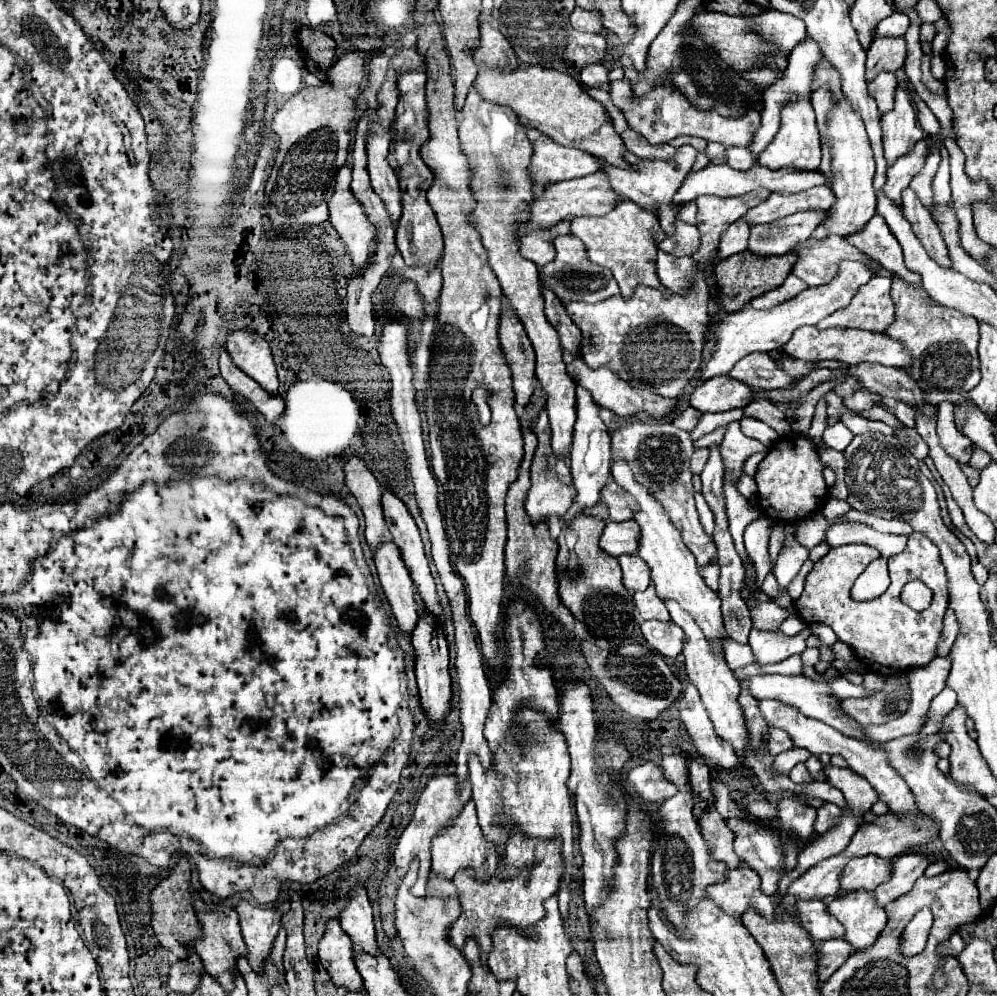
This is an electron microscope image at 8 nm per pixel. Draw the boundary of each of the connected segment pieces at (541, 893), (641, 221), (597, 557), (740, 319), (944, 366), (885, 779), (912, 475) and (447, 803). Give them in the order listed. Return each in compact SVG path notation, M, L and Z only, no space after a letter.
M513 829L511 843L507 845L507 863L515 867L515 863L531 863L531 860L533 861L531 871L527 871L523 879L513 879L511 883L499 883L495 875L491 877L489 883L479 883L477 879L471 879L467 871L463 871L463 875L455 875L453 879L461 903L461 915L447 927L447 941L455 949L463 951L467 939L475 939L481 951L483 967L487 967L487 957L493 951L493 939L489 933L493 933L503 923L509 923L519 931L533 931L535 923L545 917L543 901L555 895L555 887L559 887L559 871L563 869L561 843L541 839L528 840L521 831Z
M623 197L603 217L575 217L571 221L571 235L583 241L587 249L587 257L593 263L611 269L621 289L621 295L631 295L633 287L637 287L639 283L647 283L651 287L659 287L667 291L659 283L659 279L655 279L655 271L651 271L651 259L655 257L657 243L665 239L665 233L659 227L659 219L653 211L643 209L631 199Z
M577 515L573 523L567 523L560 520L562 525L571 525L575 535L577 535L577 543L573 547L575 555L577 555L577 571L573 571L571 565L571 551L567 547L565 539L565 529L563 526L561 534L558 537L559 551L557 555L557 583L559 583L559 597L563 601L565 607L569 607L569 611L573 613L573 617L577 621L581 621L587 631L601 641L599 645L621 645L623 641L627 641L633 635L633 611L635 611L635 603L633 597L627 593L627 589L621 583L621 567L617 563L615 557L611 555L603 555L603 551L599 551L599 535L603 533L603 523L597 517L589 517L589 515Z
M867 257L867 261L841 261L837 275L819 287L807 287L803 289L795 299L789 299L785 303L779 303L771 309L757 311L751 305L745 305L737 313L721 315L717 323L713 323L713 353L705 363L705 369L701 371L701 379L711 379L715 375L727 375L737 361L741 361L745 355L755 351L773 351L779 349L783 343L787 343L795 329L803 325L817 325L821 319L831 315L837 309L843 309L851 303L853 295L861 285L865 285L871 277L875 277L871 269L873 259Z
M893 277L891 297L895 303L895 323L891 323L885 333L907 343L907 349L913 353L911 369L917 385L923 391L971 391L981 379L977 357L979 323L961 311L933 303L921 285L911 285L901 277Z
M759 701L759 711L767 721L767 727L777 727L783 729L785 733L789 733L791 741L795 747L803 747L807 751L811 751L813 755L821 755L821 753L829 753L829 755L841 755L849 767L863 775L873 789L877 791L879 799L883 803L887 803L889 811L897 817L897 819L923 819L923 813L915 801L915 795L911 793L911 789L907 787L907 783L901 779L901 775L891 767L889 759L887 759L887 751L883 749L875 749L871 743L863 743L859 739L847 737L839 731L835 731L833 727L827 727L825 723L819 721L811 721L805 715L801 715L795 707L787 705L787 703L779 703L779 701Z
M861 433L855 435L845 449L847 469L845 483L849 487L847 501L853 509L873 513L877 517L895 517L907 521L915 531L949 531L941 519L939 501L931 481L919 471L917 459L901 447L891 435L883 433Z
M439 773L439 775L435 775L427 783L427 787L423 789L423 793L421 793L421 797L417 801L415 815L413 815L411 823L405 827L403 835L399 837L399 843L397 843L397 849L395 849L395 855L393 855L393 861L395 861L399 877L405 877L405 873L409 869L409 863L413 859L419 859L419 879L417 879L417 883L411 889L413 895L425 895L425 885L429 881L429 871L431 871L431 843L433 843L433 839L445 827L449 827L449 823L453 819L457 819L457 815L463 811L463 807L467 805L469 799L471 799L471 785L465 783L463 789L459 791L457 789L457 779L451 773Z

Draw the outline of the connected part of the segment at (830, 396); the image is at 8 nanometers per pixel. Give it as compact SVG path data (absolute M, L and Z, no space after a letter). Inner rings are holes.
M827 393L827 395L825 395L825 401L827 401L827 419L829 419L829 425L833 425L833 423L837 423L839 413L841 413L841 409L845 409L845 407L843 407L841 399L839 399L835 393Z

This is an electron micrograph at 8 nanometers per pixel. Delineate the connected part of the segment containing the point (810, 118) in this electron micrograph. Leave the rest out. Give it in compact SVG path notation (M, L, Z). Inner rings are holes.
M793 99L781 111L781 129L769 147L757 159L765 167L781 169L793 167L799 171L817 171L821 163L821 147L819 147L819 131L815 125L815 113L811 111L809 99Z

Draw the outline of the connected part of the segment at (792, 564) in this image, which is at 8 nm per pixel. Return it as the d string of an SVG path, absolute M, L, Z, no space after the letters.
M787 525L785 529L789 531L787 545L781 549L779 559L775 563L775 569L773 569L773 575L775 575L775 579L777 579L777 583L781 587L787 587L797 577L801 565L807 561L807 555L809 555L809 551L805 547L801 547L797 543L795 535L793 535L795 533L795 525Z

